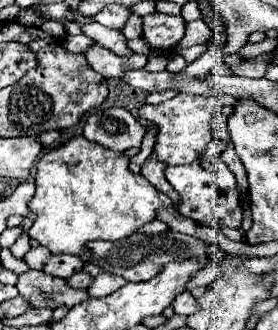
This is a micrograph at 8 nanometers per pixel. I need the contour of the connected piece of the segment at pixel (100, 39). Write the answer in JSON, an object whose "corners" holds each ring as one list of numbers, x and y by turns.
{"corners":[[95,21,87,23,87,25,81,25,81,31,91,37,93,41,105,45,109,51,117,53,117,55,129,55,131,51,125,47,125,37,121,31,115,31,115,29,107,29]]}

